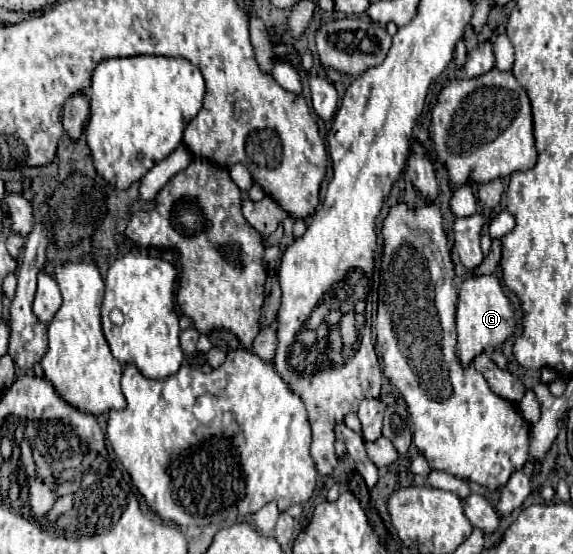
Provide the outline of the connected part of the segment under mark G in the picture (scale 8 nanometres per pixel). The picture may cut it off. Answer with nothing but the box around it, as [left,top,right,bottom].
[457,275,515,365]

